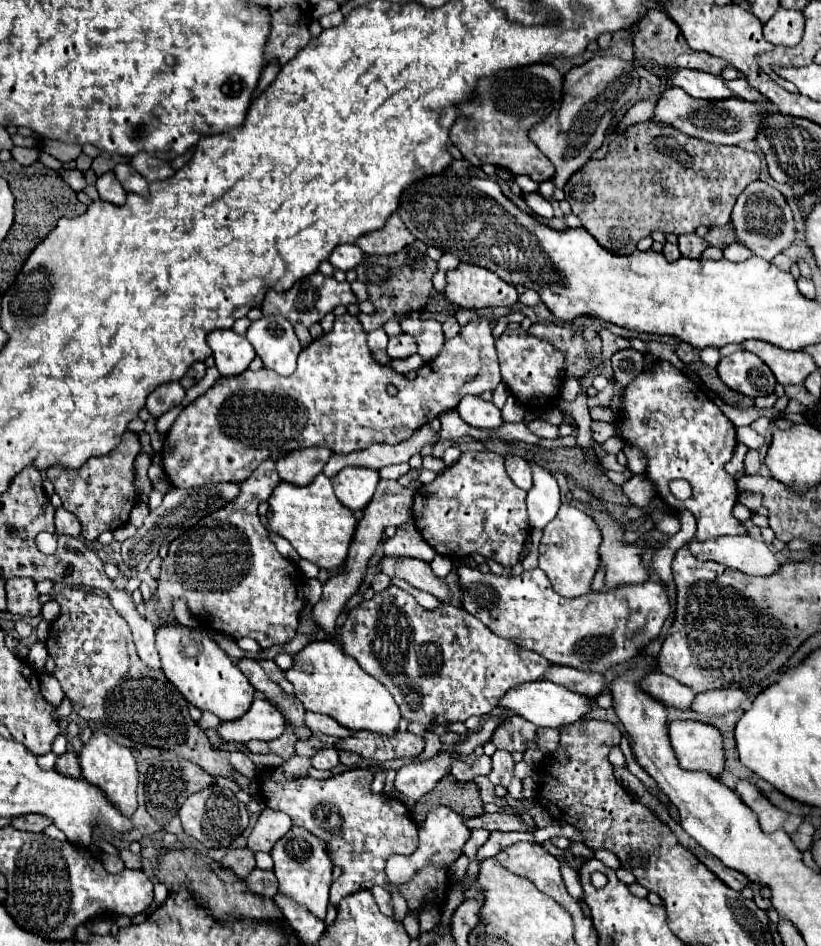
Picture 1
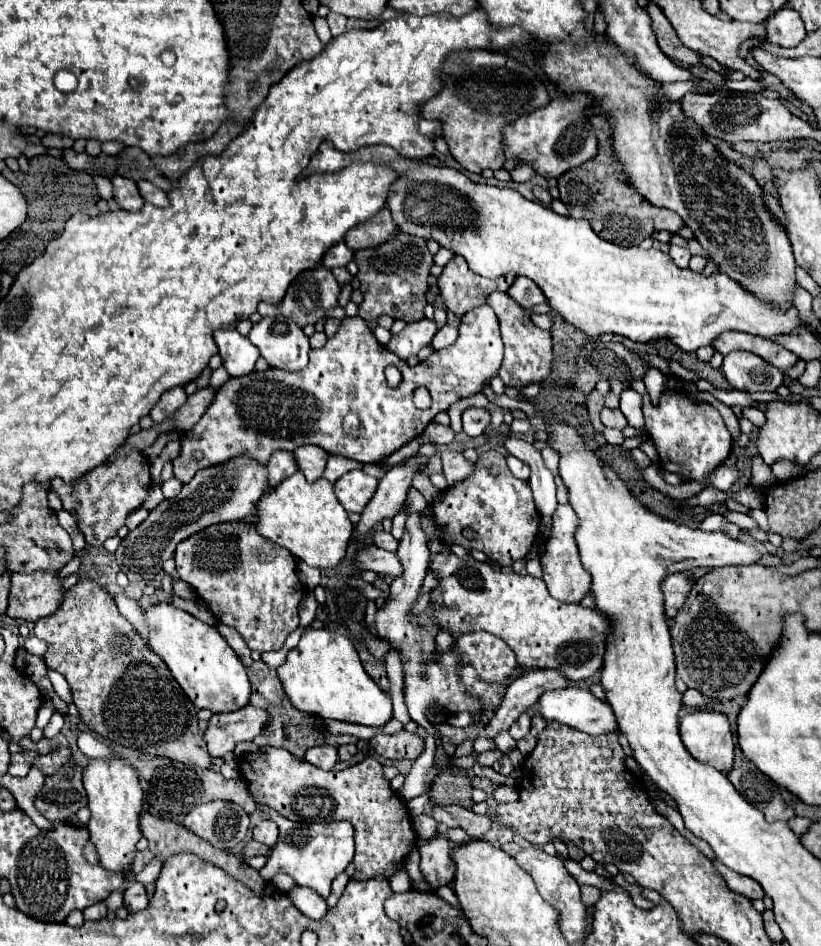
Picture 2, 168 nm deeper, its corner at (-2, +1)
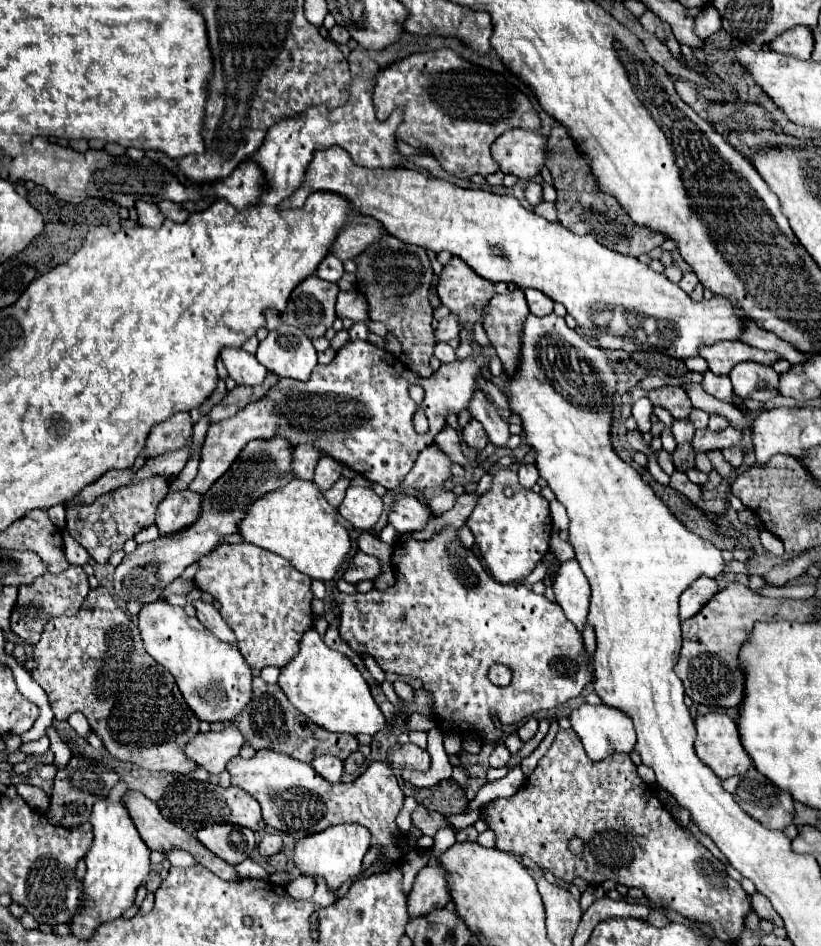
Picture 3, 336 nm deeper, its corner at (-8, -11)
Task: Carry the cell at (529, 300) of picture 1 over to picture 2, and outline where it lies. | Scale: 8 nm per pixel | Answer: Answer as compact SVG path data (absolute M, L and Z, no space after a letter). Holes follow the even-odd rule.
M516 277L516 281L510 285L508 293L512 293L512 299L516 303L520 303L524 309L530 309L530 307L546 301L546 295L542 293L542 289L528 277Z

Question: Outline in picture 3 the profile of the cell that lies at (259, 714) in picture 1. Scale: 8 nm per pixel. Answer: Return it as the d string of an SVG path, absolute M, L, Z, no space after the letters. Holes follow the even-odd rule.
M226 723L218 733L198 733L190 745L186 745L186 755L212 775L218 775L226 769L226 763L238 755L244 743L246 737L240 733L240 729L232 723Z

